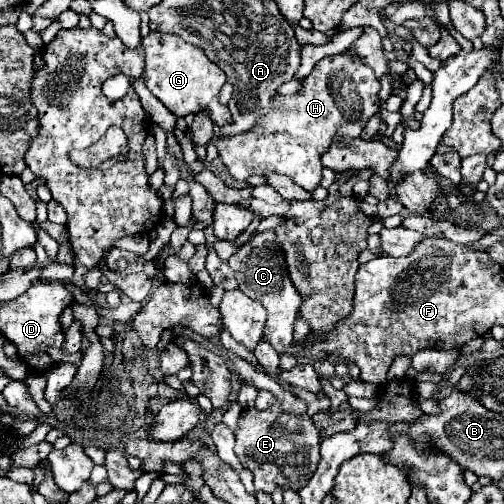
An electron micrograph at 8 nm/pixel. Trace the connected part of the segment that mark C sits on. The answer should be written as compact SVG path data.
M263 230L257 232L249 242L245 242L229 260L231 268L235 270L235 278L239 282L239 290L245 292L249 298L261 300L261 304L267 310L267 322L263 328L263 340L269 342L275 350L285 352L291 346L293 340L293 322L299 316L301 308L301 294L293 286L289 272L287 272L287 262L281 250L281 244L277 240L275 230Z

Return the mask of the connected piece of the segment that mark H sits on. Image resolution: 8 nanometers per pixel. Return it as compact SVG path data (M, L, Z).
M347 54L327 56L315 64L315 70L303 80L303 88L297 95L276 94L273 98L274 112L262 116L253 130L229 138L213 136L211 142L217 146L221 160L237 180L247 180L253 174L265 176L277 172L289 176L295 184L303 186L307 192L313 192L321 182L321 170L323 170L319 160L321 154L331 146L335 138L347 140L361 134L369 118L379 112L377 94L379 94L379 80L375 78L371 68L363 66L359 60Z

